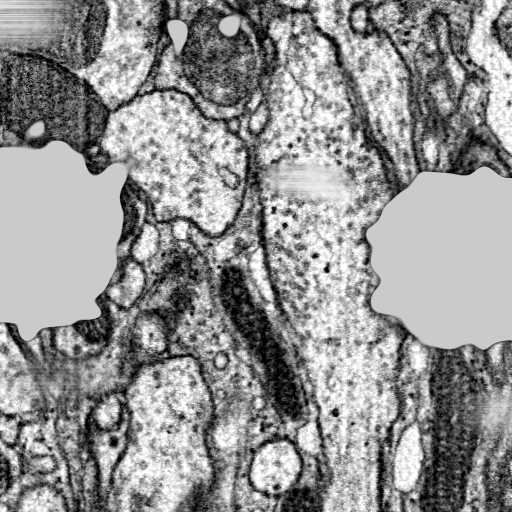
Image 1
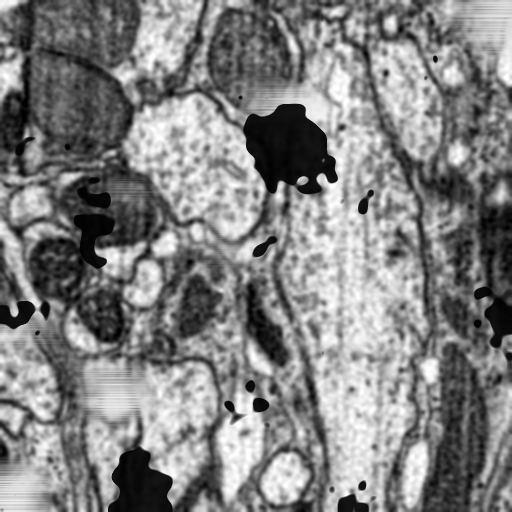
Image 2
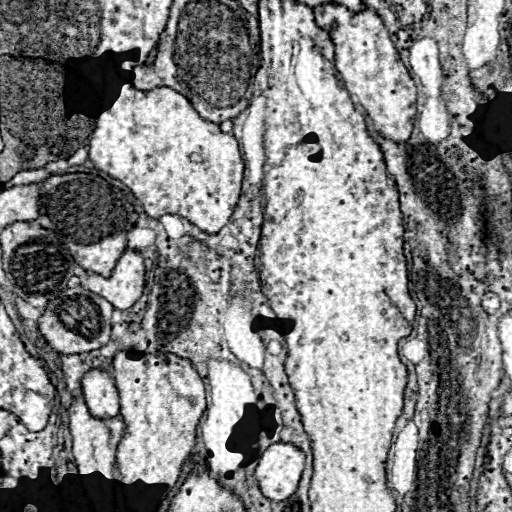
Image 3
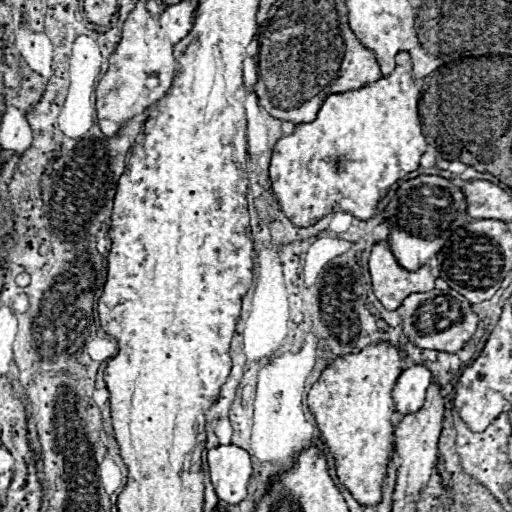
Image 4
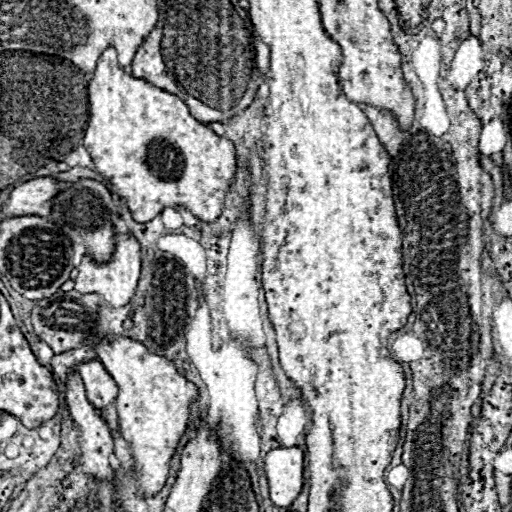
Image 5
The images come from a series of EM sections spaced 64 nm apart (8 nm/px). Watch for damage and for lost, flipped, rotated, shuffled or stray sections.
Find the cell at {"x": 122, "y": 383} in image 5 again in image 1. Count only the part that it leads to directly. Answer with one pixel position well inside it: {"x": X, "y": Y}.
{"x": 166, "y": 464}

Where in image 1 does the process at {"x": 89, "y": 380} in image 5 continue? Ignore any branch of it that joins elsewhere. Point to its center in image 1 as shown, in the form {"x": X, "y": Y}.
{"x": 107, "y": 412}

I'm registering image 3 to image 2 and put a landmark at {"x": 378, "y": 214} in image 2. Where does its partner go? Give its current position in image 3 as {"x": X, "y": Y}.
{"x": 356, "y": 200}

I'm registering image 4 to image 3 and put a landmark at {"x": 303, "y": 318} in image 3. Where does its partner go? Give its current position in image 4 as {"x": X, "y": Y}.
{"x": 208, "y": 318}

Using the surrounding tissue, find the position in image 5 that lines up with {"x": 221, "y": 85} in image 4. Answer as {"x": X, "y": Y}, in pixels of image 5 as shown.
{"x": 290, "y": 85}

